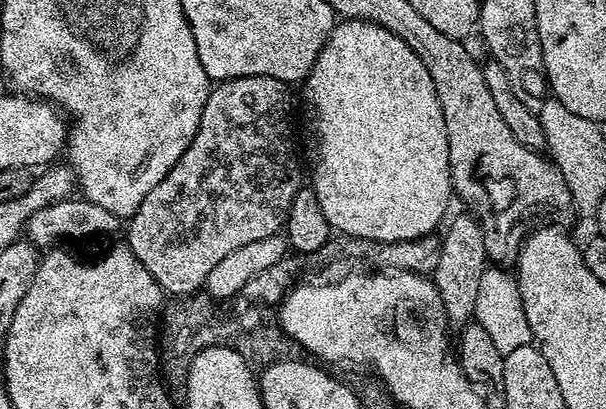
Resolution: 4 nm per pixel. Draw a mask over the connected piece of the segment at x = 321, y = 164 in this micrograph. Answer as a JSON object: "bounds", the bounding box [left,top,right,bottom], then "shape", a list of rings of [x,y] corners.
{"bounds":[306,20,453,242],"shape":[[[343,20],[331,31],[329,40],[321,48],[313,68],[307,73],[306,86],[307,98],[315,109],[315,130],[319,133],[319,159],[315,162],[313,189],[317,192],[321,212],[325,212],[325,220],[331,225],[332,231],[349,238],[364,238],[370,242],[408,242],[414,238],[423,238],[426,234],[435,234],[444,221],[443,213],[447,210],[447,201],[453,198],[449,140],[445,132],[445,116],[441,112],[441,104],[433,88],[433,76],[429,76],[417,52],[413,52],[413,48],[409,48],[409,44],[401,40],[401,36],[393,36],[389,28],[381,28],[375,22]]]}

